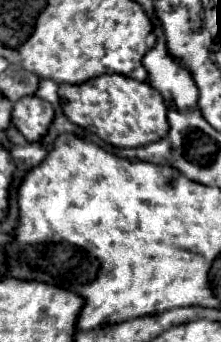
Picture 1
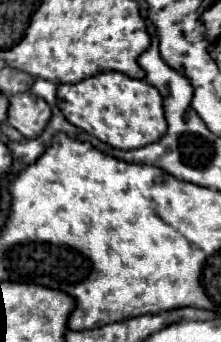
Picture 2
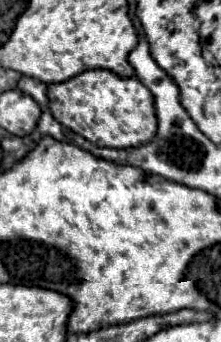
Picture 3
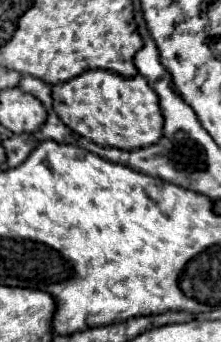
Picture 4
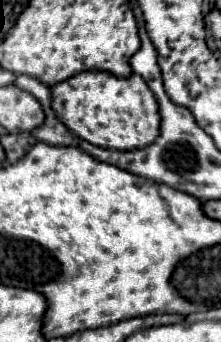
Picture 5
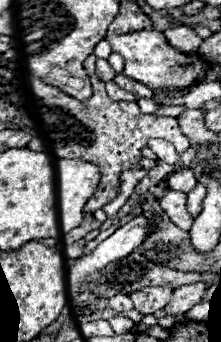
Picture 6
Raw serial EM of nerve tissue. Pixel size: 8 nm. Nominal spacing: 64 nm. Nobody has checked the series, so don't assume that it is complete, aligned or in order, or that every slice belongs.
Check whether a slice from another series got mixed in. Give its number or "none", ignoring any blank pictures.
6

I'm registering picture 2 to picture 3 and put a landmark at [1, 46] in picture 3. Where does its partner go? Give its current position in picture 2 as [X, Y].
[8, 47]

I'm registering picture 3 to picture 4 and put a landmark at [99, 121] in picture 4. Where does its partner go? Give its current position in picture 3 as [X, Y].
[92, 120]

